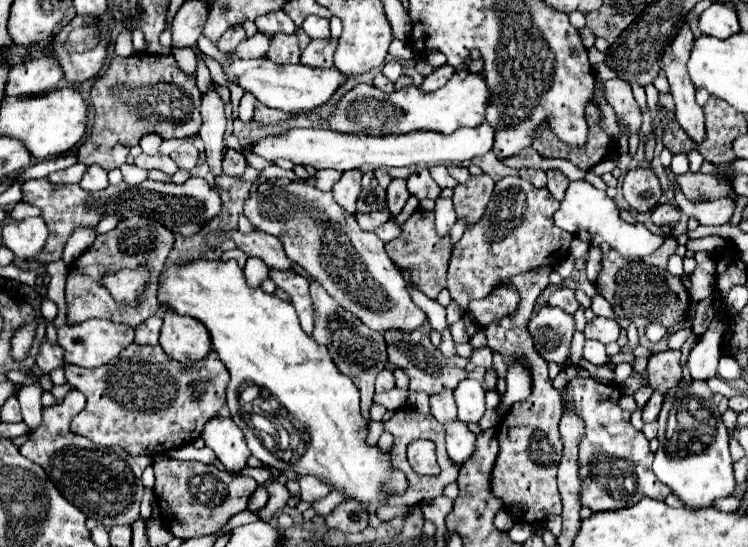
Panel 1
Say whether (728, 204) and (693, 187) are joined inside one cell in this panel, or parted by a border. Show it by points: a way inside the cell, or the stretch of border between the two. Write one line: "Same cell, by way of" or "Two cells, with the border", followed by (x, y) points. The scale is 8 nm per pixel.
Two cells, with the border (676, 176), (676, 180), (681, 187), (681, 192), (684, 192), (684, 195), (690, 201), (713, 201), (728, 196)

